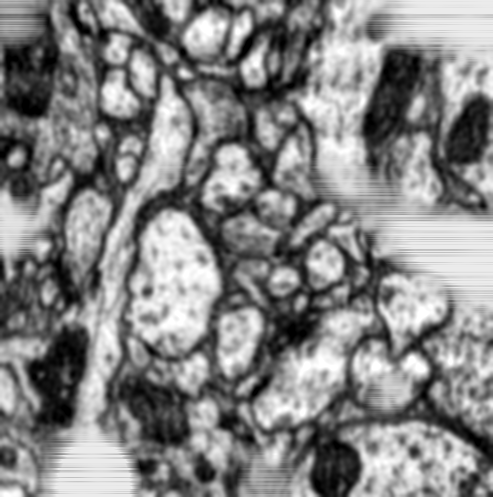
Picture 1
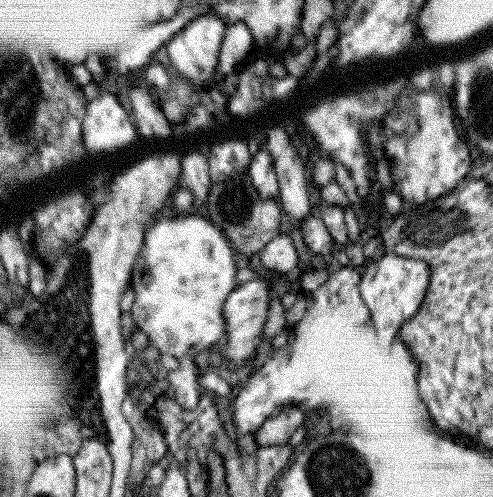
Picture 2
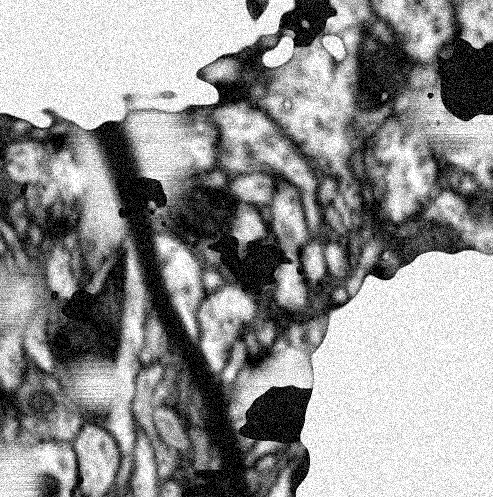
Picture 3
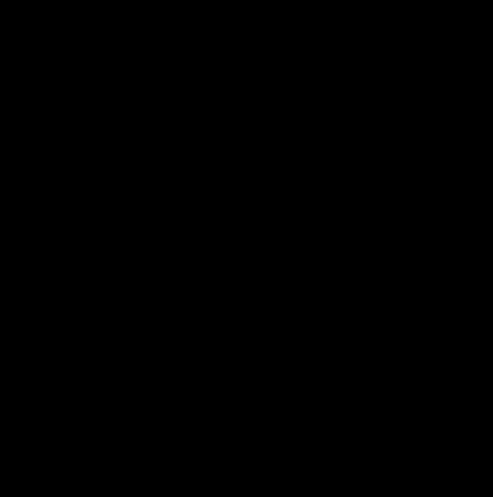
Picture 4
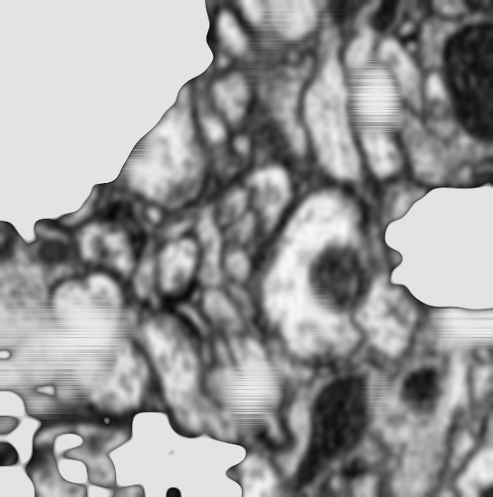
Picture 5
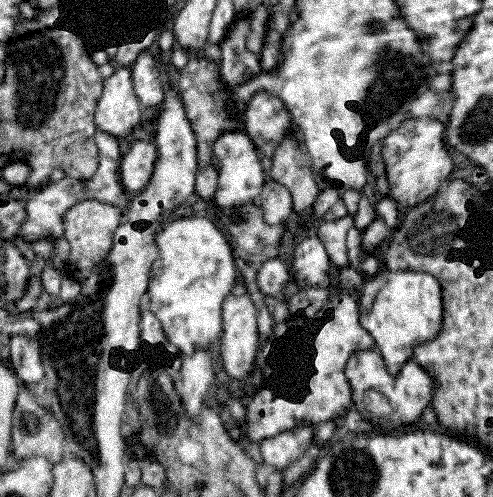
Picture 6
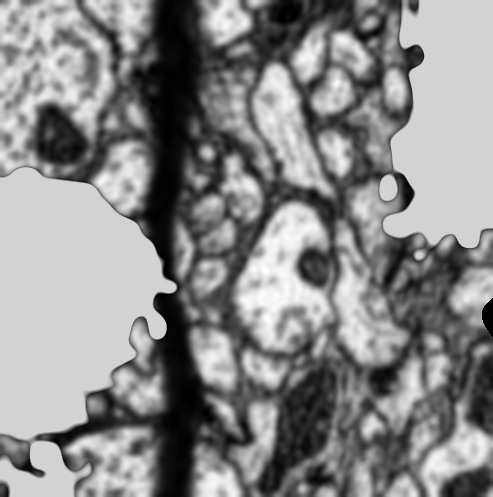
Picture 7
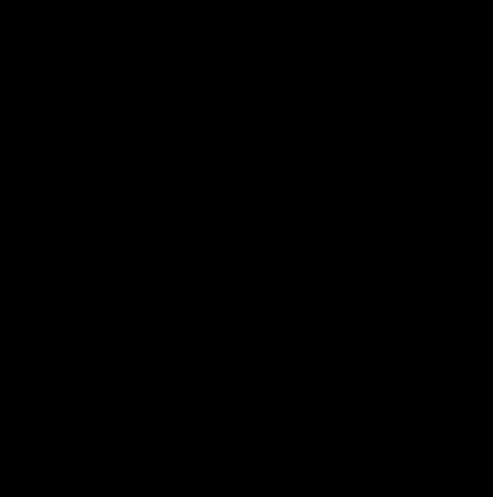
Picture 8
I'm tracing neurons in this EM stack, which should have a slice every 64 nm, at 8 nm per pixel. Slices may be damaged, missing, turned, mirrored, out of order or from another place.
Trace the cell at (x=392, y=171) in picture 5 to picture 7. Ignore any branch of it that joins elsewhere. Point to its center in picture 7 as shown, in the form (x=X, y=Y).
(x=336, y=149)

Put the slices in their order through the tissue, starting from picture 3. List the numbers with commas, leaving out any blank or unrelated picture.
3, 2, 6, 1, 7, 5

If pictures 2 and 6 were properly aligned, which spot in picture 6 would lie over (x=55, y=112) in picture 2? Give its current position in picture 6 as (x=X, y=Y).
(x=73, y=90)

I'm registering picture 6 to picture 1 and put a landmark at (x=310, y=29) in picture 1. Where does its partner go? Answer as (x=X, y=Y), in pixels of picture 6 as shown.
(x=287, y=20)

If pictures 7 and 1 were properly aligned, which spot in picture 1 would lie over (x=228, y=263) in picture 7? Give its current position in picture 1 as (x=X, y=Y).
(x=230, y=257)

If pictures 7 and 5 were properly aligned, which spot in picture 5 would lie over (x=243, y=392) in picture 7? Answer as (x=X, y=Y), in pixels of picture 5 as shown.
(x=278, y=397)

